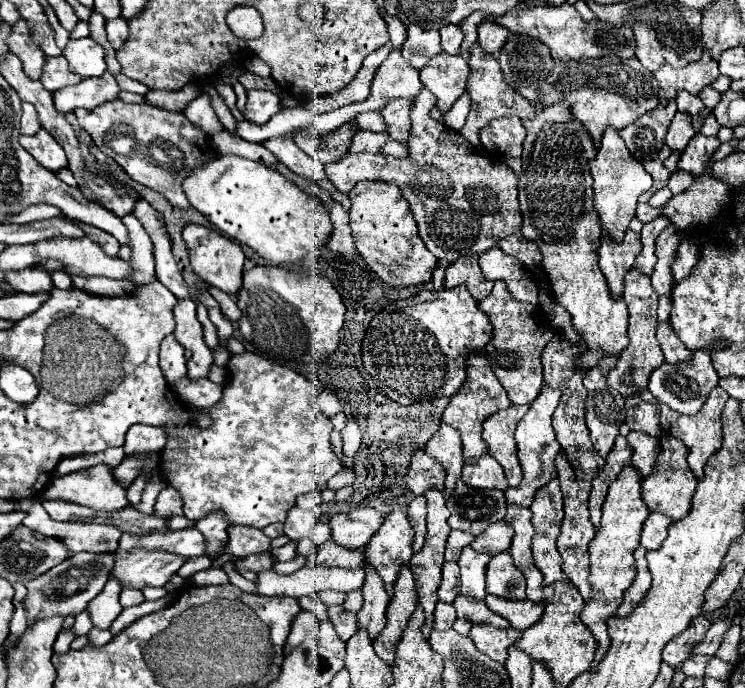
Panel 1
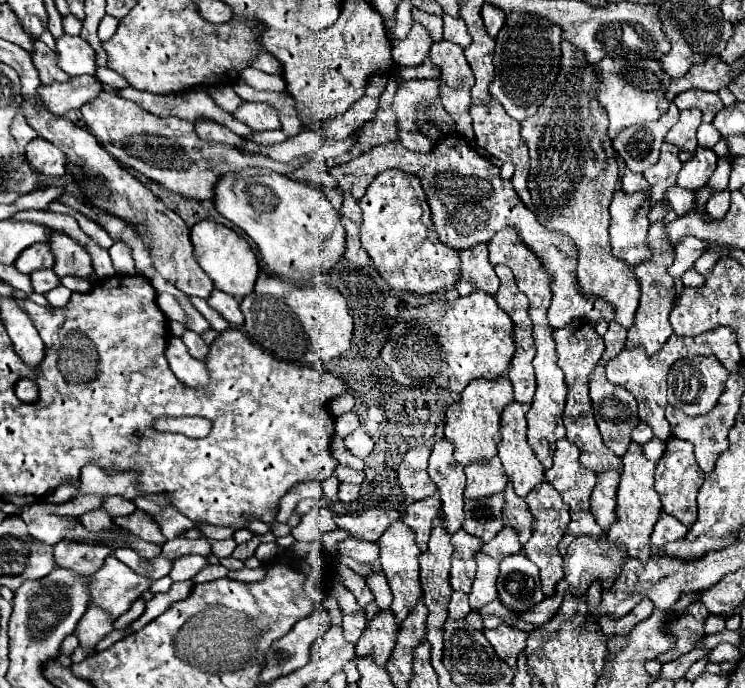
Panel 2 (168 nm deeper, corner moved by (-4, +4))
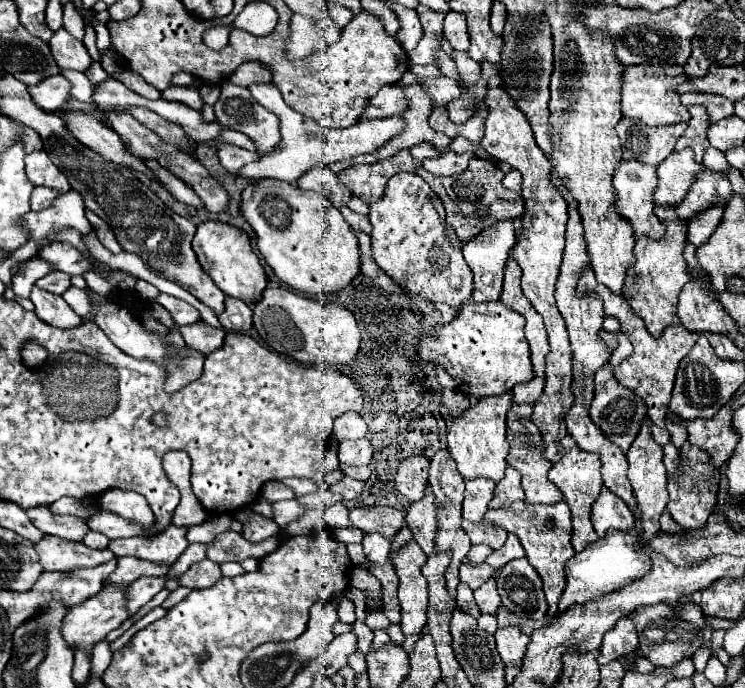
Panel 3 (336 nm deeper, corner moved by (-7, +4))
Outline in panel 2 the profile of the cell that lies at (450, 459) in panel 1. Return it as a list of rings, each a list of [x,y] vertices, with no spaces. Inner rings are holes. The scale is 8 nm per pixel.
[[[444,438],[438,440],[432,448],[428,474],[438,488],[442,500],[442,518],[448,534],[454,534],[462,528],[464,520],[464,468],[452,458],[452,444]]]

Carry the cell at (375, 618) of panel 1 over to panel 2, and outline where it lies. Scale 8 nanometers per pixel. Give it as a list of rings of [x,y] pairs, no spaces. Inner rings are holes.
[[[390,610],[378,612],[378,616],[368,622],[368,630],[360,636],[360,642],[356,644],[358,656],[370,656],[378,666],[386,666],[394,646],[396,646],[396,620]]]

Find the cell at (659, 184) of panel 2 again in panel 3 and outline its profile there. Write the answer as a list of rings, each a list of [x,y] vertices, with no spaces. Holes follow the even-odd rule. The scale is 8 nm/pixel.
[[[691,148],[675,150],[657,168],[657,188],[653,194],[655,204],[679,204],[701,170],[703,164],[695,162]]]

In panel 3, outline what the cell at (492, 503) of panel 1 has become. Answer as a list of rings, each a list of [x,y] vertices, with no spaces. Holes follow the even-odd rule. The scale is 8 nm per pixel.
[[[463,520],[463,528],[469,534],[469,538],[471,538],[473,544],[487,544],[493,550],[495,548],[501,548],[505,544],[505,538],[507,538],[507,530],[497,528],[497,526],[491,526],[485,520],[481,520],[477,524]]]

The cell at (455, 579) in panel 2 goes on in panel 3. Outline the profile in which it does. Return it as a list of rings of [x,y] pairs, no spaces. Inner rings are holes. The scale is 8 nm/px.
[[[485,562],[479,564],[479,566],[471,566],[471,564],[461,564],[459,566],[459,580],[463,584],[467,584],[471,590],[477,590],[493,574],[495,574],[495,570],[489,564],[485,564]]]

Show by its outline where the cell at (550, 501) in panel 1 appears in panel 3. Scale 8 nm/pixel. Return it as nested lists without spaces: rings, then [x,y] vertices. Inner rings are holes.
[[[513,502],[509,508],[487,510],[485,520],[495,526],[505,528],[507,532],[517,534],[517,538],[521,540],[521,544],[527,552],[527,560],[531,562],[531,566],[539,572],[539,576],[543,580],[543,590],[545,590],[545,598],[549,604],[547,614],[555,616],[559,596],[565,586],[565,570],[563,568],[565,568],[565,562],[575,554],[575,550],[571,546],[571,510],[569,510],[567,502],[557,502],[551,506]]]

